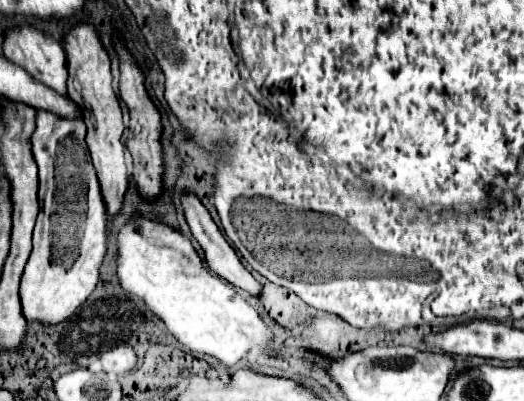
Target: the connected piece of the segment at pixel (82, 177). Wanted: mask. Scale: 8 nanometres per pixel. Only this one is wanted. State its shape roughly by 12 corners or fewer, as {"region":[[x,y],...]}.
{"region":[[39,110],[41,212],[19,300],[65,322],[99,282],[107,212],[81,120]]}

